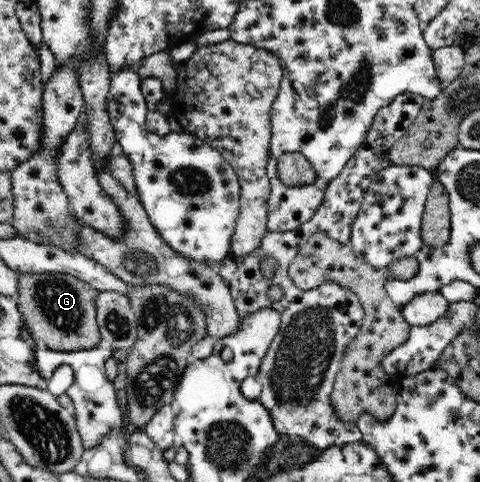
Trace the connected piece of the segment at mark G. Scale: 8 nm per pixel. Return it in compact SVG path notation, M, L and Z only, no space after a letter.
M36 272L19 275L16 299L25 325L41 346L57 352L71 352L99 347L101 332L94 303L98 294L92 285L70 274Z

